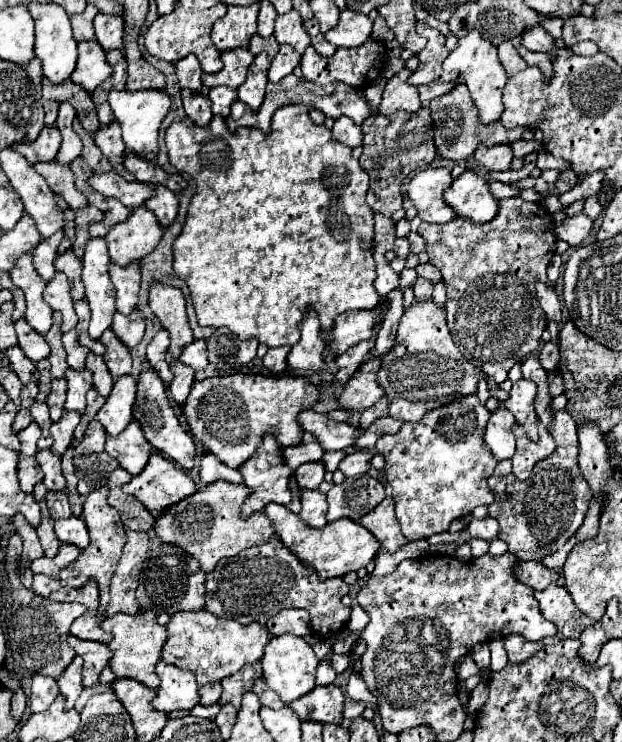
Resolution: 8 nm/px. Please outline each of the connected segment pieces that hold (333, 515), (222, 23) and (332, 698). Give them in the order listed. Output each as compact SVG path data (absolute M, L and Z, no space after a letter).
M360 475L346 479L342 485L334 485L328 493L328 521L348 517L358 521L368 511L372 511L384 497L384 485L370 475Z
M258 3L250 7L228 7L226 17L214 23L212 41L220 51L232 49L248 49L250 37L256 33L258 19Z
M336 685L316 687L308 697L292 701L288 707L300 717L300 721L318 723L342 723L344 713L344 693Z

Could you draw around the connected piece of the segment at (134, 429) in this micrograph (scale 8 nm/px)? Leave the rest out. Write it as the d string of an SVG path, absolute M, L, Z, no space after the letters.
M132 421L124 433L106 439L106 453L112 455L130 475L138 475L152 455L152 445L146 441L140 425Z

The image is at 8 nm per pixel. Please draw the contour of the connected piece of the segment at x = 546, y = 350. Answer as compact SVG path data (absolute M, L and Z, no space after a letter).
M548 341L542 347L542 353L538 355L538 359L546 371L554 371L558 367L558 361L560 361L560 345L554 341Z

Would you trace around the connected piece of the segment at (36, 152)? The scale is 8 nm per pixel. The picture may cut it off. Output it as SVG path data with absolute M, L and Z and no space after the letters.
M46 127L40 131L40 137L34 143L20 143L14 145L14 149L34 165L40 161L54 161L60 143L62 143L60 131L56 127Z

